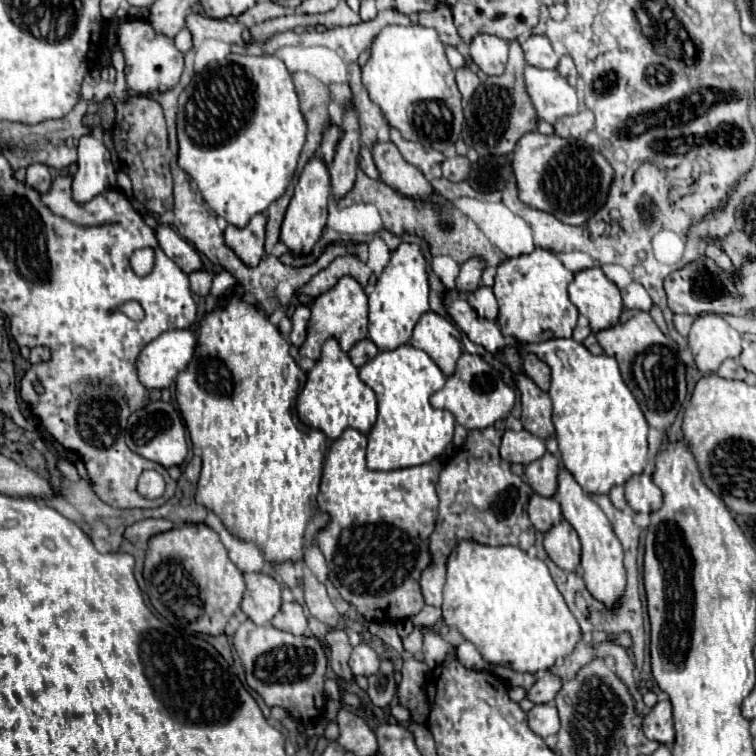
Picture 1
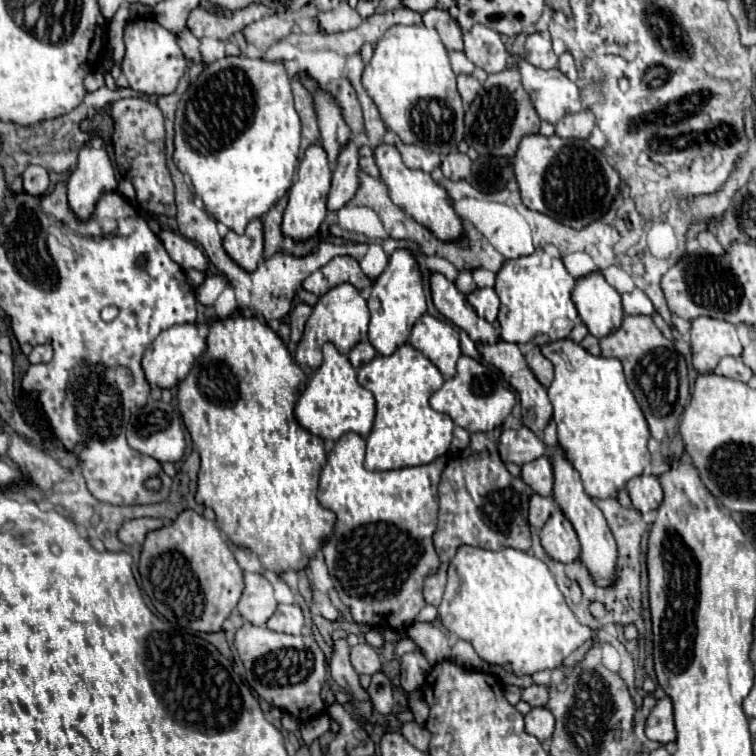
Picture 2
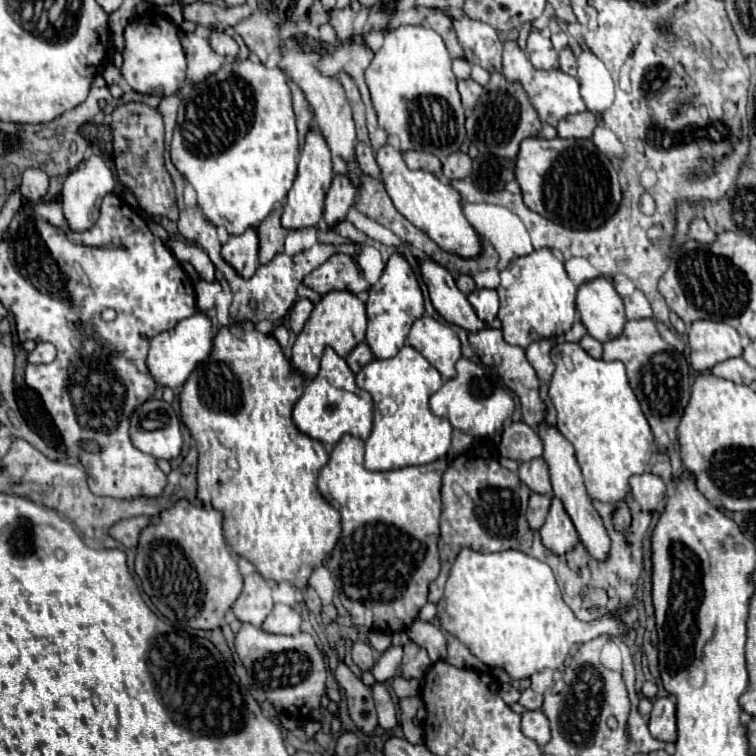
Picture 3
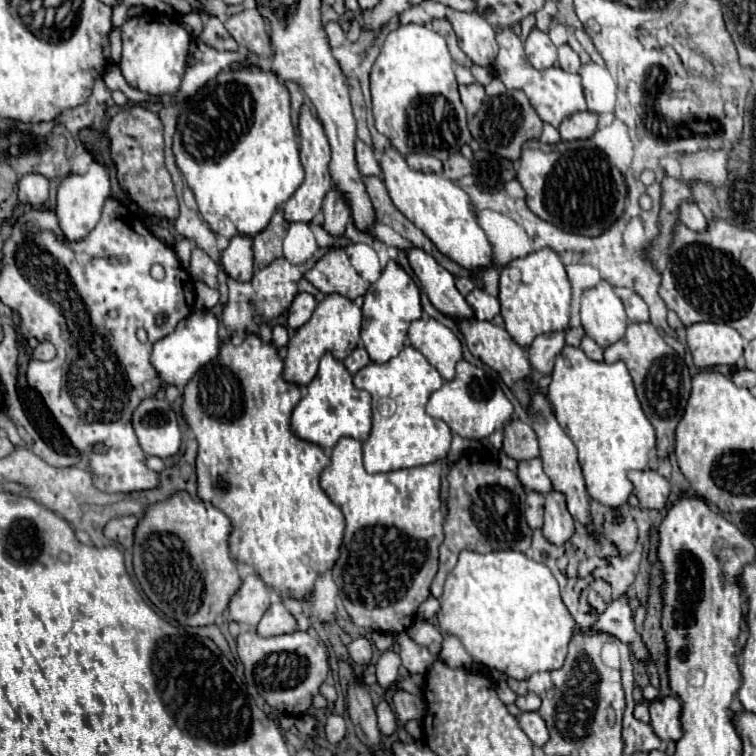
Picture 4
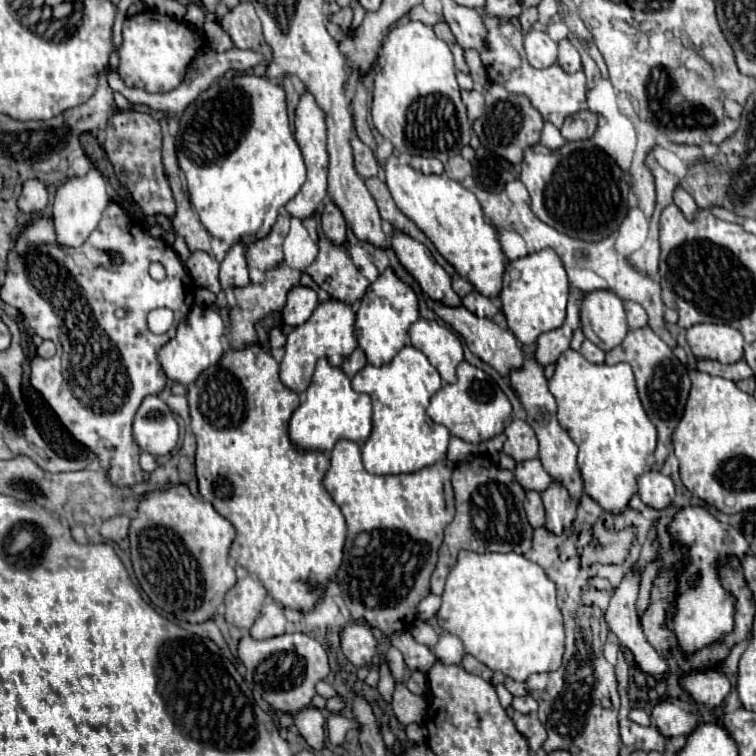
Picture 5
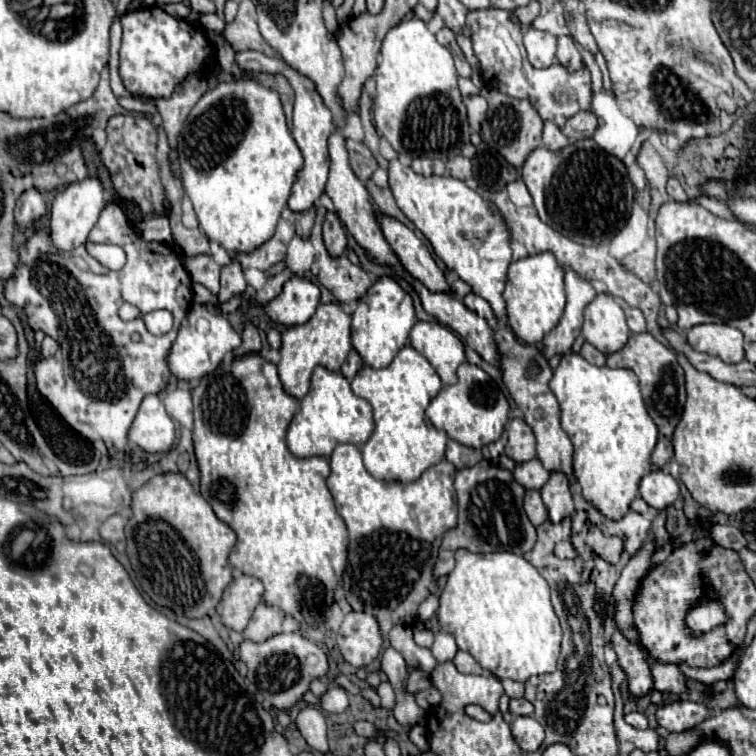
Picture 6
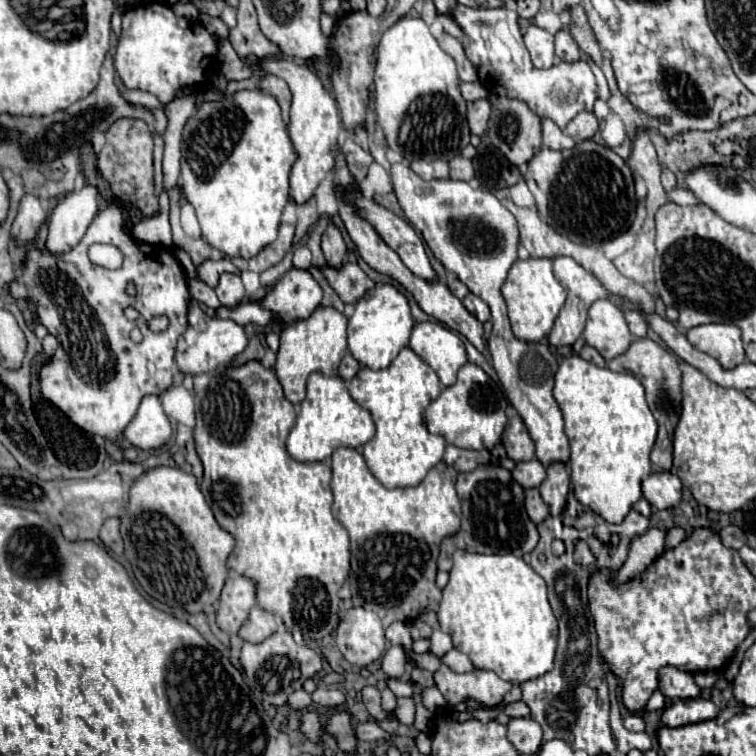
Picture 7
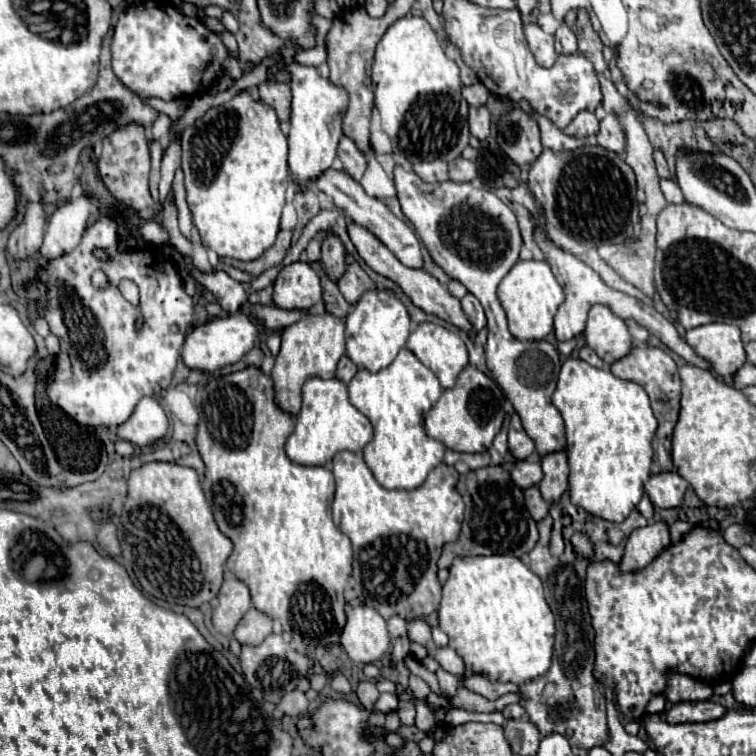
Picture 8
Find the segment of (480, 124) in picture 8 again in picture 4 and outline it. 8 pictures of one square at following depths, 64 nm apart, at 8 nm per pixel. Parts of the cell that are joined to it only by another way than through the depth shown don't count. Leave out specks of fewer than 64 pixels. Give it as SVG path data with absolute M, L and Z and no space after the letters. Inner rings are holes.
M468 84L468 86L460 86L460 96L462 96L462 104L468 110L468 116L474 116L476 110L480 108L480 102L484 98L484 88L478 84Z

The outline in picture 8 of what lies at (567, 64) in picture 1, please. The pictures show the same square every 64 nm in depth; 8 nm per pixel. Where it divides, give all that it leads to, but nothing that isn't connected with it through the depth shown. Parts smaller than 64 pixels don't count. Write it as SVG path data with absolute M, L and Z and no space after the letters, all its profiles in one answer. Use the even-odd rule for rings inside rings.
M562 24L556 30L556 52L558 54L566 54L566 56L578 52L578 48L576 48L576 36L574 36L574 32L566 24Z

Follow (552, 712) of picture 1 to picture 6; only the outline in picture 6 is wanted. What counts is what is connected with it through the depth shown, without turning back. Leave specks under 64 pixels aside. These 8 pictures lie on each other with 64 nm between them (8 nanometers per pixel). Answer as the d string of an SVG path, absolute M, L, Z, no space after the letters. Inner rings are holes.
M516 716L512 720L512 734L524 752L534 752L544 740L544 728L534 716Z

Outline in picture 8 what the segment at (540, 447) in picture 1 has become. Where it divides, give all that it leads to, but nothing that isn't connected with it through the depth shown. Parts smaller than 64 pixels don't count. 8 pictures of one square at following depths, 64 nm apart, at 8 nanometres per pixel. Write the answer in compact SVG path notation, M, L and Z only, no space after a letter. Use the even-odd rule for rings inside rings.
M518 414L510 416L510 428L508 428L508 450L516 460L526 460L534 454L534 442L532 438L524 432L522 422Z

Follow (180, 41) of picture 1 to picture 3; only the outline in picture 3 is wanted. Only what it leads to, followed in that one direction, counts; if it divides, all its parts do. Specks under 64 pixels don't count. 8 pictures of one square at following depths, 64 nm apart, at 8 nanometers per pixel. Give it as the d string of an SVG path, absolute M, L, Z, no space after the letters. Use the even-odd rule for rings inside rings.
M194 32L182 34L182 48L188 60L188 78L192 82L204 80L212 72L216 72L224 62L224 58L216 54L210 46L206 46L206 42Z

